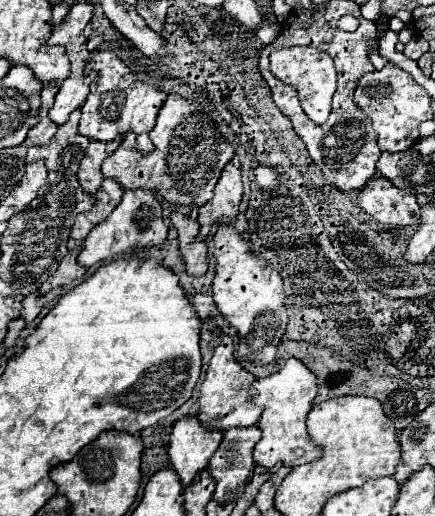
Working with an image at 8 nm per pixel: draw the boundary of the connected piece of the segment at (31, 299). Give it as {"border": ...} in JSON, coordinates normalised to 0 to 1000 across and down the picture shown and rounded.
{"border":[[[76,566],[76,570],[67,570],[67,574],[53,578],[48,616],[53,616],[57,624],[76,624],[76,620],[90,612],[90,605],[94,605],[94,597],[99,597],[99,593],[90,589],[90,578],[94,578],[90,566]]]}

